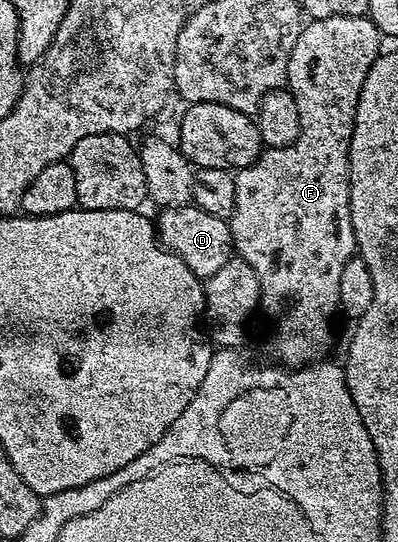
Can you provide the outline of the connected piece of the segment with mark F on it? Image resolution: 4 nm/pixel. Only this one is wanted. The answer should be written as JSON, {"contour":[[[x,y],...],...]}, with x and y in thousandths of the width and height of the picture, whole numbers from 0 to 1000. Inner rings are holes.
{"contour":[[[832,30],[827,37],[781,37],[764,46],[761,57],[746,66],[746,81],[736,81],[736,96],[726,103],[719,164],[744,186],[754,214],[754,247],[739,264],[721,271],[663,275],[631,306],[590,321],[593,369],[590,389],[578,399],[580,450],[588,467],[616,480],[646,506],[651,518],[651,561],[658,577],[671,577],[691,592],[691,611],[681,616],[681,646],[698,666],[721,679],[759,679],[799,670],[814,659],[822,637],[832,631],[832,616],[822,611],[822,592],[832,577],[852,572],[852,541],[857,539],[857,494],[882,476],[894,474],[892,430],[882,411],[882,319],[877,317],[877,273],[882,271],[882,238],[897,214],[907,162],[917,155],[917,140],[927,140],[927,125],[952,109],[957,65],[952,54],[925,30]]]}

